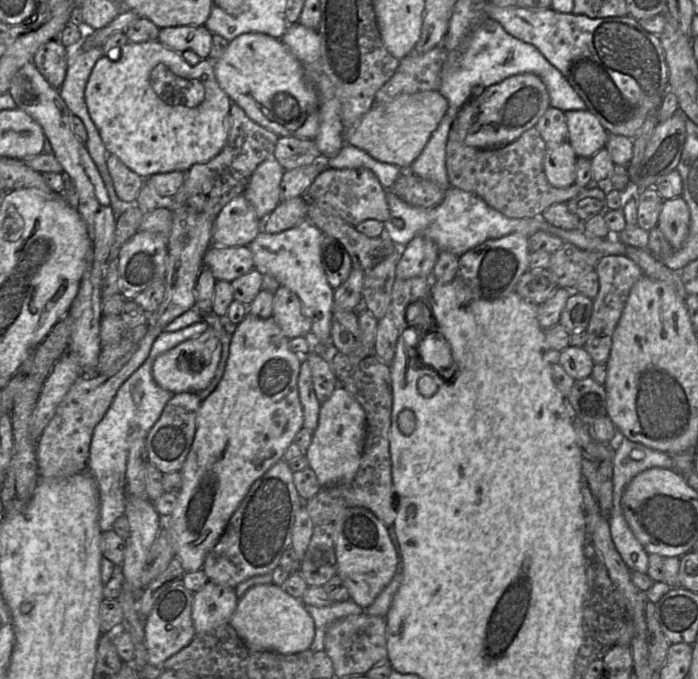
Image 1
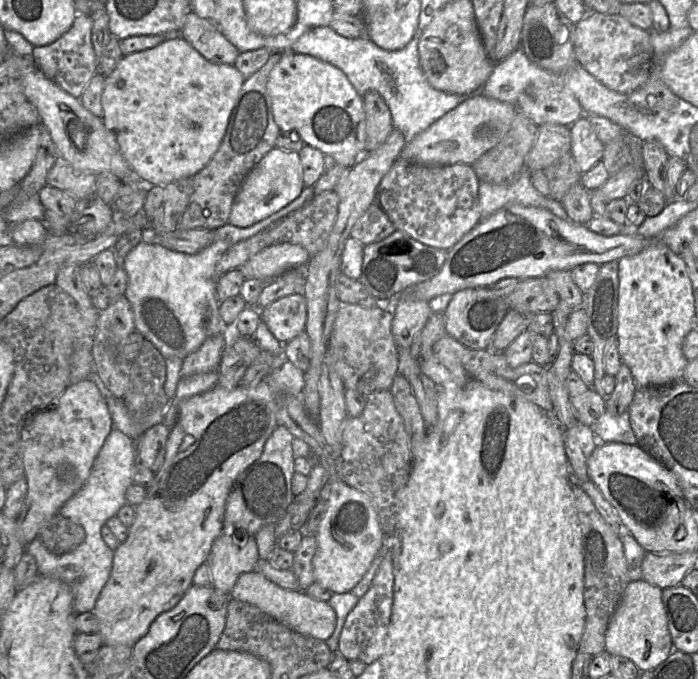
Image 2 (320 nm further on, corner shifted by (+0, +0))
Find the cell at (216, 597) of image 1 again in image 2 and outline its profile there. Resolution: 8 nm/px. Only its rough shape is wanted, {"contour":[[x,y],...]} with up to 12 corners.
{"contour":[[221,533],[206,562],[212,587],[229,594],[255,570],[255,536]]}

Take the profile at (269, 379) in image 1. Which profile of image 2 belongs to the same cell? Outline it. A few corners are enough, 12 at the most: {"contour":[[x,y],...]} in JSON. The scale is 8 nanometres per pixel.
{"contour":[[290,361],[180,403],[94,609],[133,647],[223,532],[234,482],[301,396]]}

